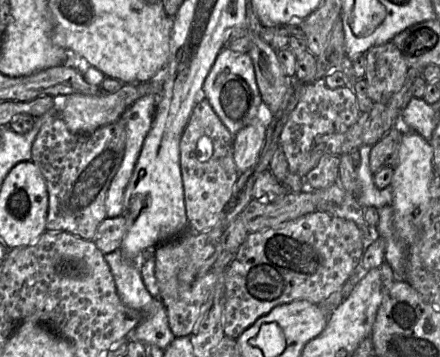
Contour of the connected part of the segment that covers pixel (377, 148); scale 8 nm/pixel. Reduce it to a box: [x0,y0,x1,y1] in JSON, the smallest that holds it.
[370,128,410,175]

